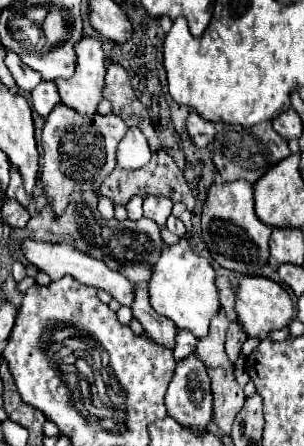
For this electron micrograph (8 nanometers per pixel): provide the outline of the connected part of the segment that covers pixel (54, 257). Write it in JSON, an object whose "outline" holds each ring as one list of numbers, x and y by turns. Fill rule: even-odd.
{"outline":[[23,239,21,241,21,251,23,251,23,257,31,265,35,265,39,271,47,273,51,277,51,281,57,281,65,275,71,275,73,279,77,279,83,285,107,291,113,299,119,301,119,305,127,305,127,307,133,305,133,297,135,297,135,289,137,289,135,283,131,283,121,273,109,269,105,263,85,255,83,251,79,251,77,247,73,247,69,243,43,243,43,241,35,241,35,239]]}

